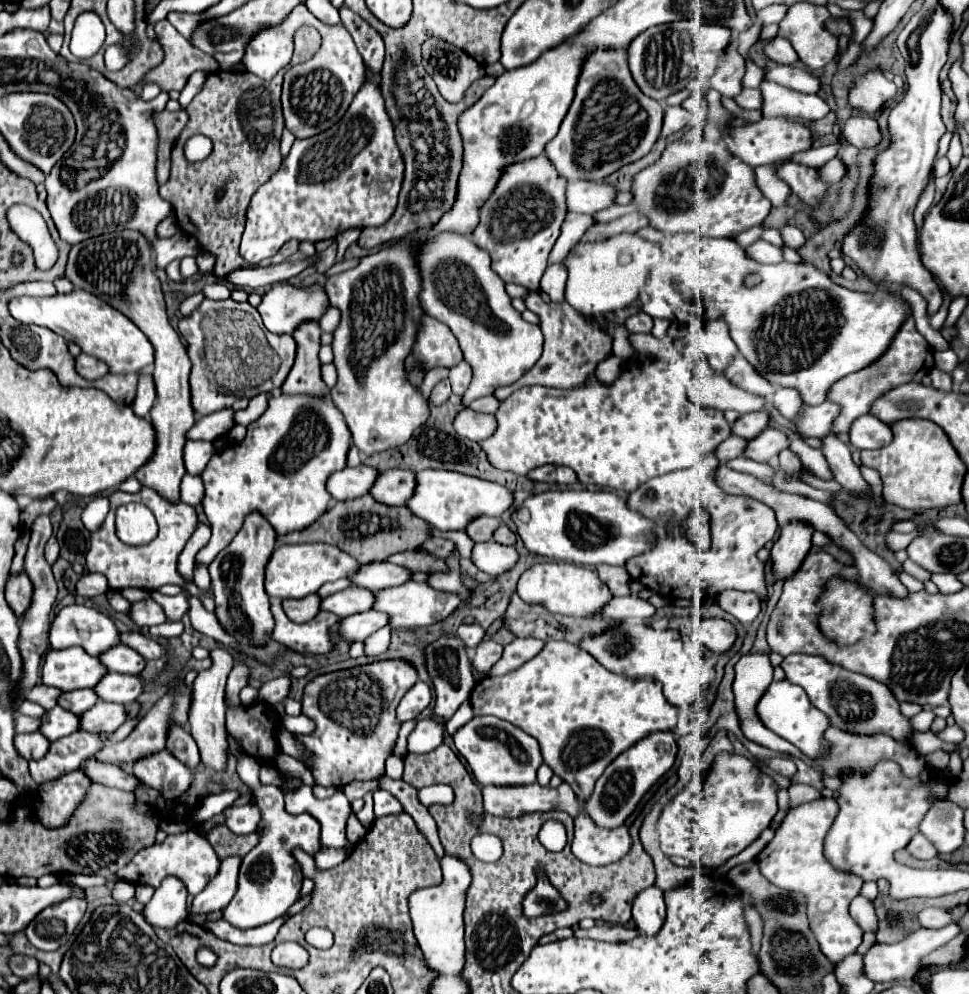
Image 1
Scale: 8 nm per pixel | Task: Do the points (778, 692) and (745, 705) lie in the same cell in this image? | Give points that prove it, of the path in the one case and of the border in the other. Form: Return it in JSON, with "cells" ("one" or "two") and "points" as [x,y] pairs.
{"cells":"two","points":[[774,680],[757,703],[756,712],[758,718],[773,733],[792,743],[808,758],[812,758]]}

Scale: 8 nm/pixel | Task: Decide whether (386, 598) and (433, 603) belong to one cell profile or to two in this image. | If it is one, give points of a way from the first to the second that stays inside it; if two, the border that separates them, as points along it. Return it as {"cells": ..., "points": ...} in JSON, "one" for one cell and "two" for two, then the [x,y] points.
{"cells":"one","points":[[425,609]]}

